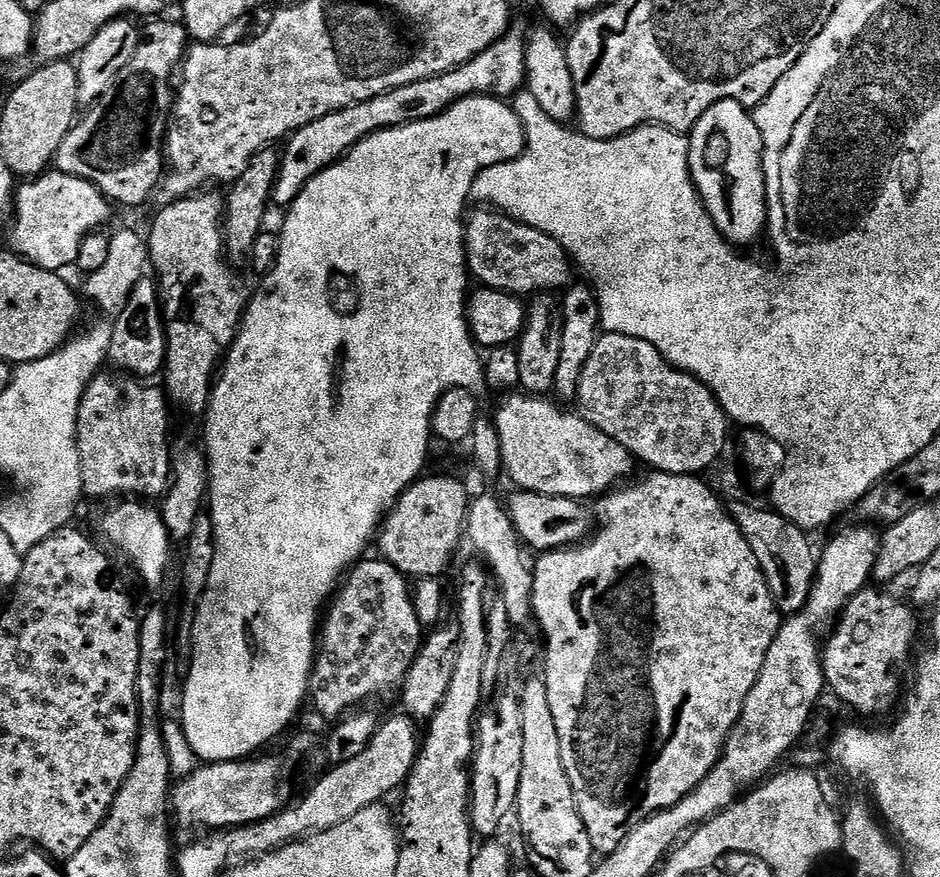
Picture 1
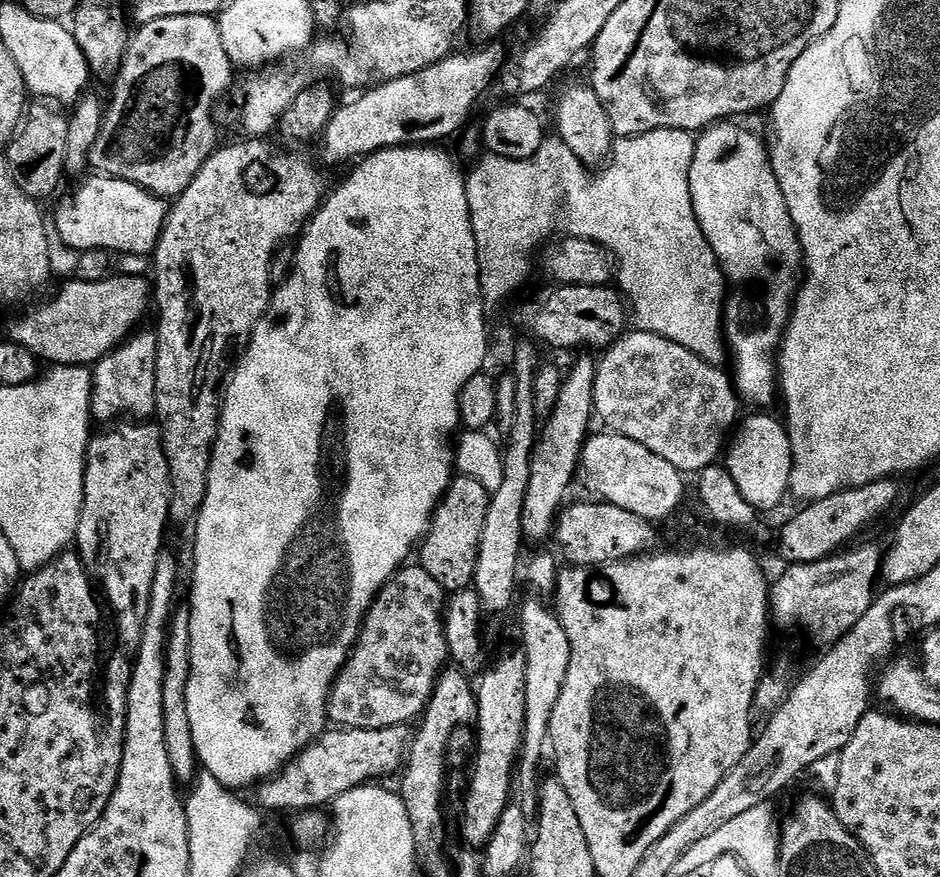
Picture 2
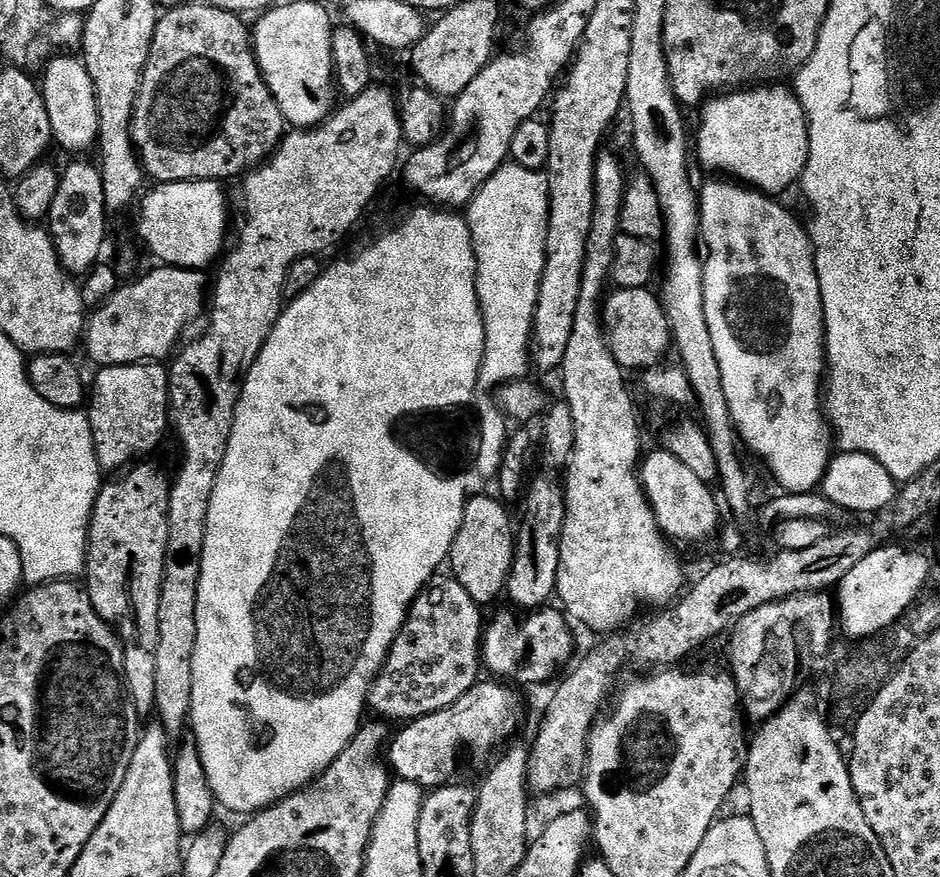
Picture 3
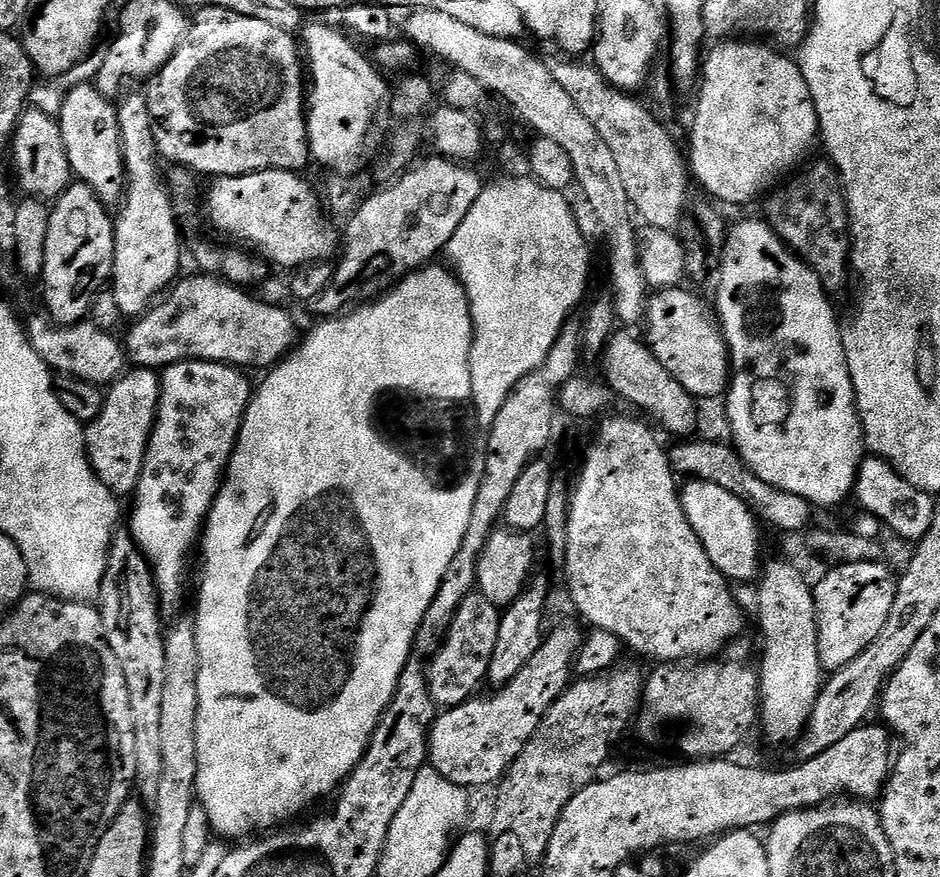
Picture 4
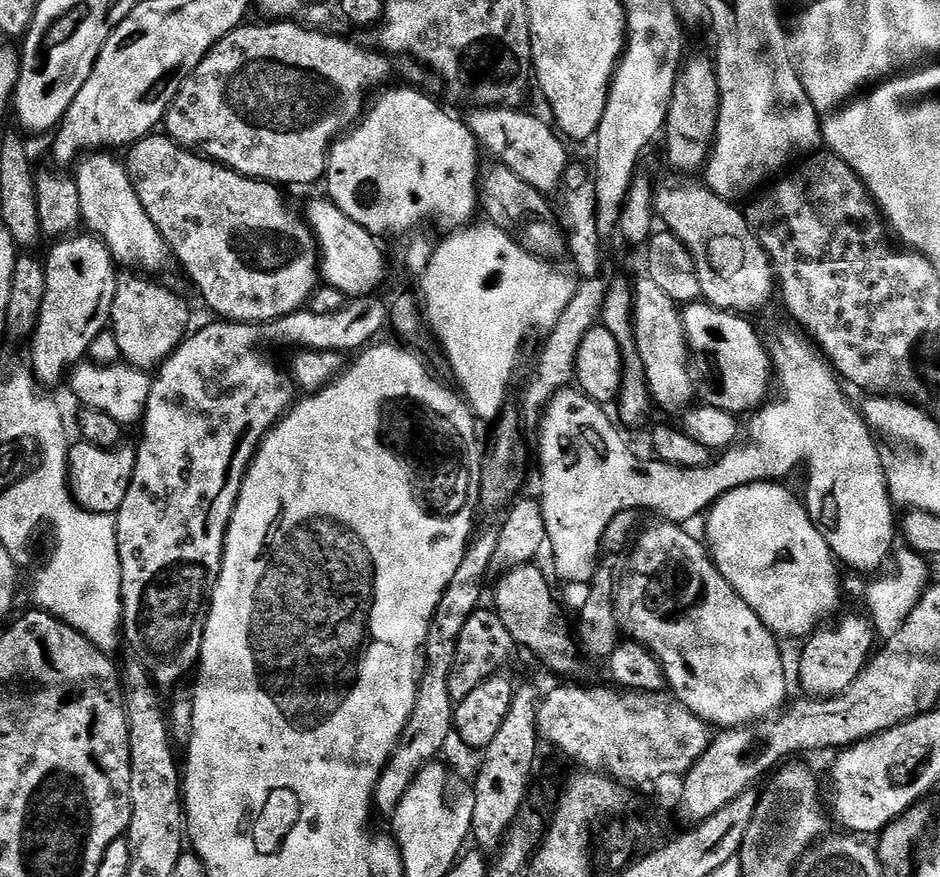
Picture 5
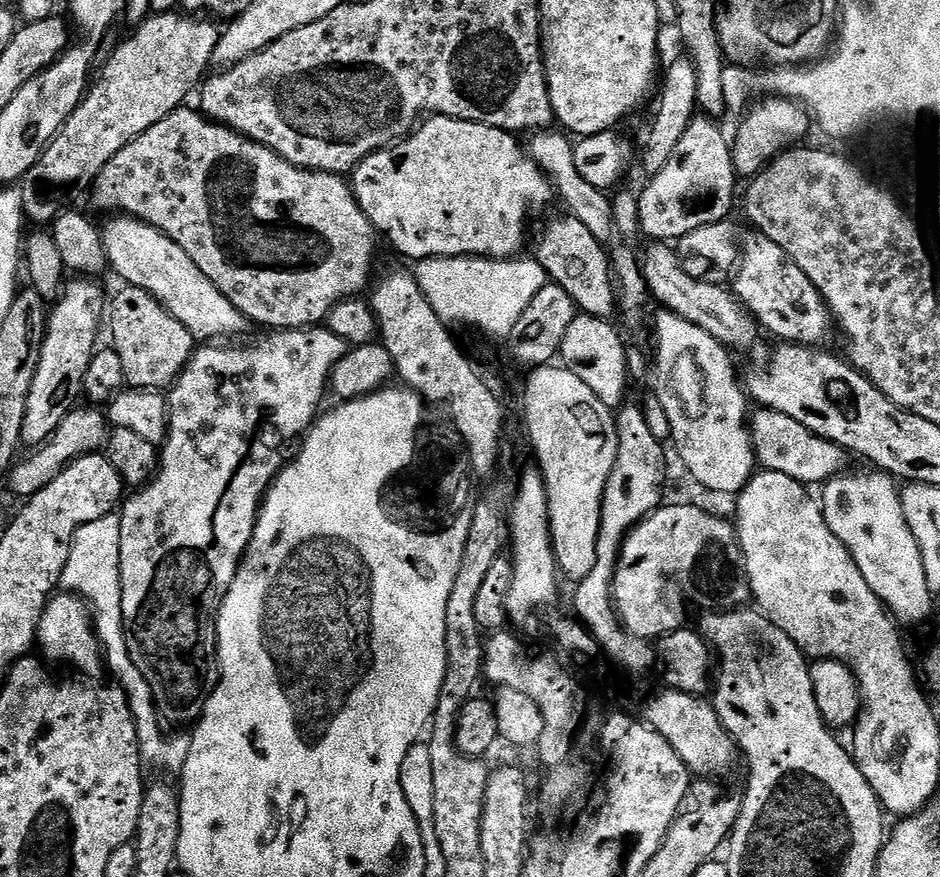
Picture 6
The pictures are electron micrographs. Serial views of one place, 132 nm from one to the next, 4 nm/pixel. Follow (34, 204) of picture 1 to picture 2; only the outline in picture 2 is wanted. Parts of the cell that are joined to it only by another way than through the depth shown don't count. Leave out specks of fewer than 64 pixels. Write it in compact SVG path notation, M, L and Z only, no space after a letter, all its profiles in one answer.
M99 174L83 180L79 181L80 189L73 196L66 197L56 212L54 232L60 235L61 242L73 248L76 254L106 250L121 257L151 257L160 241L169 205L134 182Z

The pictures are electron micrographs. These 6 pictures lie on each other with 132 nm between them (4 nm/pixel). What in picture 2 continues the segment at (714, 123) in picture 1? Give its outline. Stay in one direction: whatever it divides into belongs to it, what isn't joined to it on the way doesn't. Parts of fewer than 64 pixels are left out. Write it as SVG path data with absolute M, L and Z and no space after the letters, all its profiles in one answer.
M717 122L699 133L697 140L700 141L697 144L695 141L688 165L688 189L696 221L720 261L725 277L731 281L731 291L724 301L724 335L731 359L732 356L736 359L734 387L745 401L772 404L778 400L778 364L774 357L784 339L802 284L802 253L765 141L763 144L754 133L736 124L739 123Z

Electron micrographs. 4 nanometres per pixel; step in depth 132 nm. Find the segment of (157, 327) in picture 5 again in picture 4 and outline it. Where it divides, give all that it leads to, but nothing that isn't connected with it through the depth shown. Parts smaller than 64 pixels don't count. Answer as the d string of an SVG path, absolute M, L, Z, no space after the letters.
M144 94L127 96L119 101L116 109L121 149L124 151L126 187L122 199L124 209L114 216L114 266L110 291L118 301L121 317L135 318L142 315L161 293L171 288L182 271L180 228L176 225L178 213L165 177L162 172L160 176L160 168L156 165L158 153L148 97Z

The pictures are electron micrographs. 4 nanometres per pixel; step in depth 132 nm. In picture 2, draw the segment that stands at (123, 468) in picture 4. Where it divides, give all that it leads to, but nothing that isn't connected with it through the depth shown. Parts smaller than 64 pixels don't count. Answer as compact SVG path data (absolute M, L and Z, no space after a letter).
M144 331L129 336L119 348L102 357L92 368L93 421L116 422L121 418L148 418L155 413L158 342L155 331Z

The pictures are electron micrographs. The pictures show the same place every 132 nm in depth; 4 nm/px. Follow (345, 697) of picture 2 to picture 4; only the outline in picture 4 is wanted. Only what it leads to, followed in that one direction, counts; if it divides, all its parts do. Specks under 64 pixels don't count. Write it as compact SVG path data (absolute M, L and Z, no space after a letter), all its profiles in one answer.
M473 594L465 600L462 606L454 614L447 633L440 647L432 653L426 664L426 675L428 677L428 689L432 695L432 701L441 709L447 710L465 704L473 699L476 687L485 683L488 675L488 663L494 654L494 646L498 646L498 626L500 625L501 609L490 598L479 594Z

